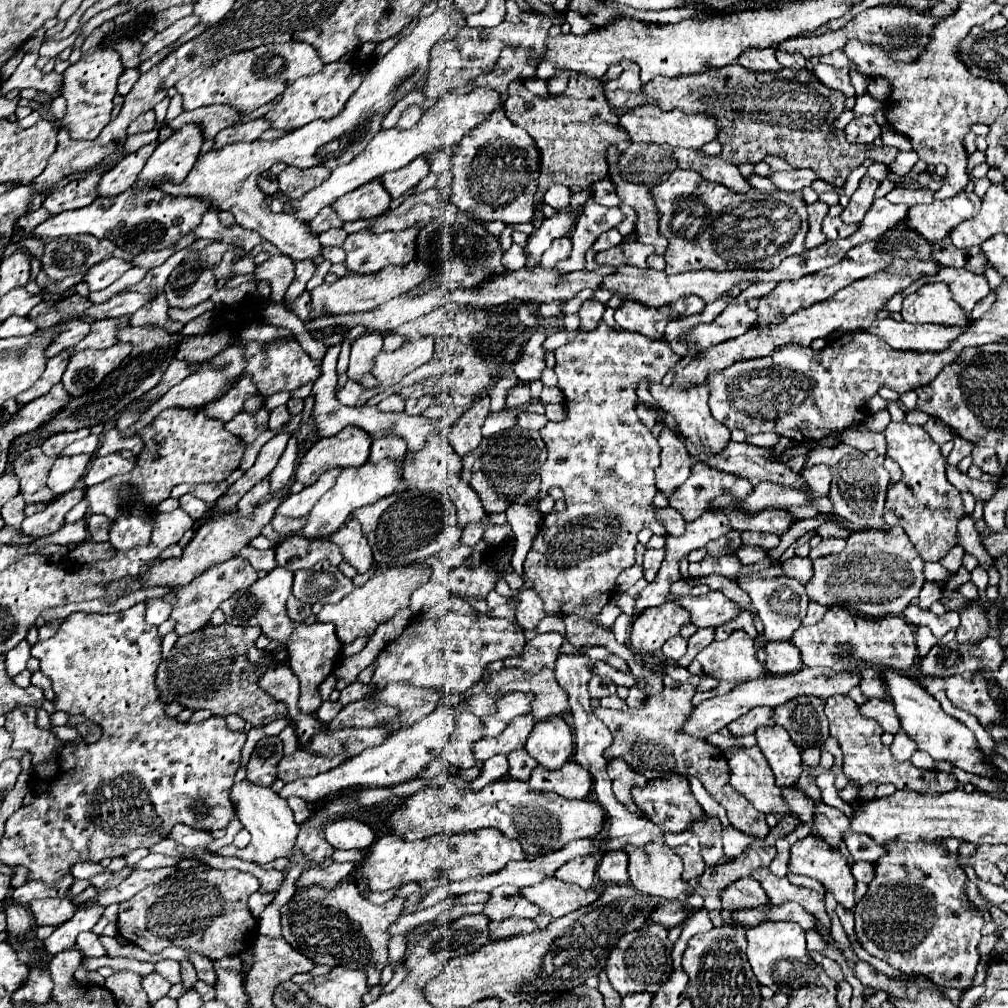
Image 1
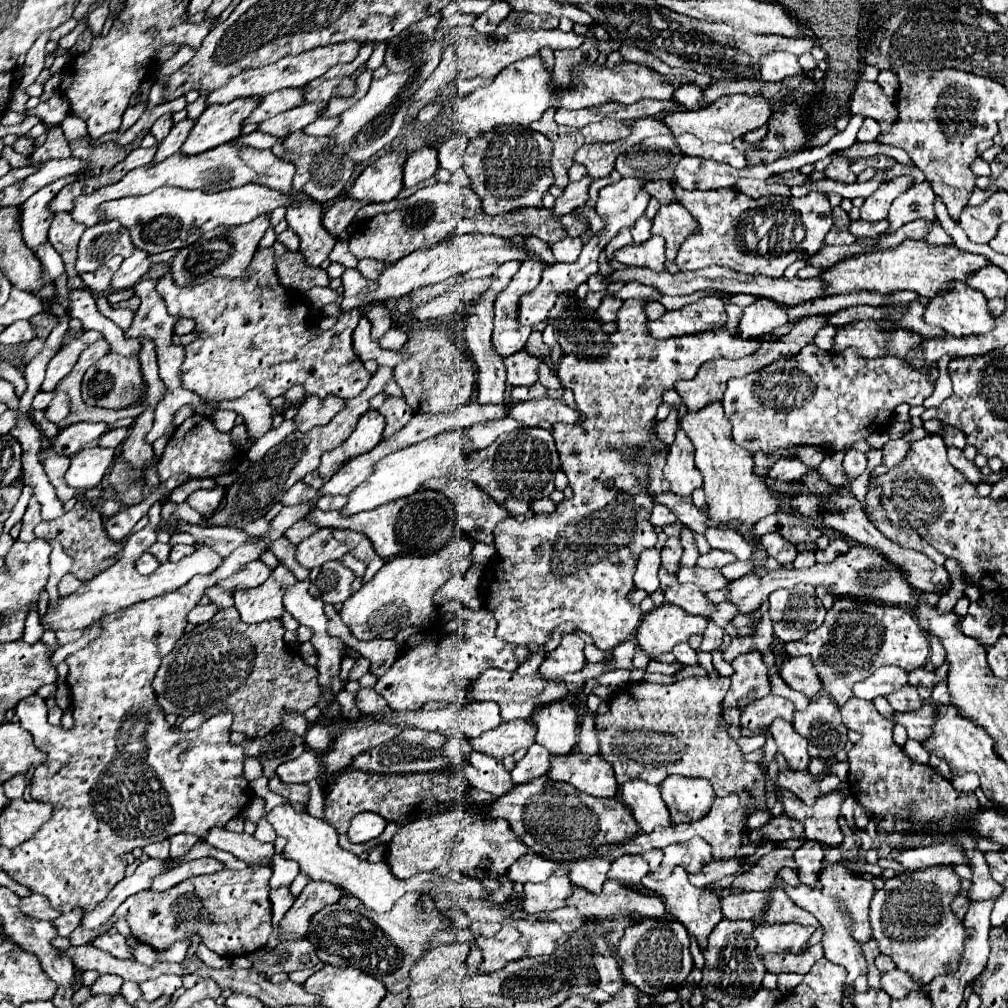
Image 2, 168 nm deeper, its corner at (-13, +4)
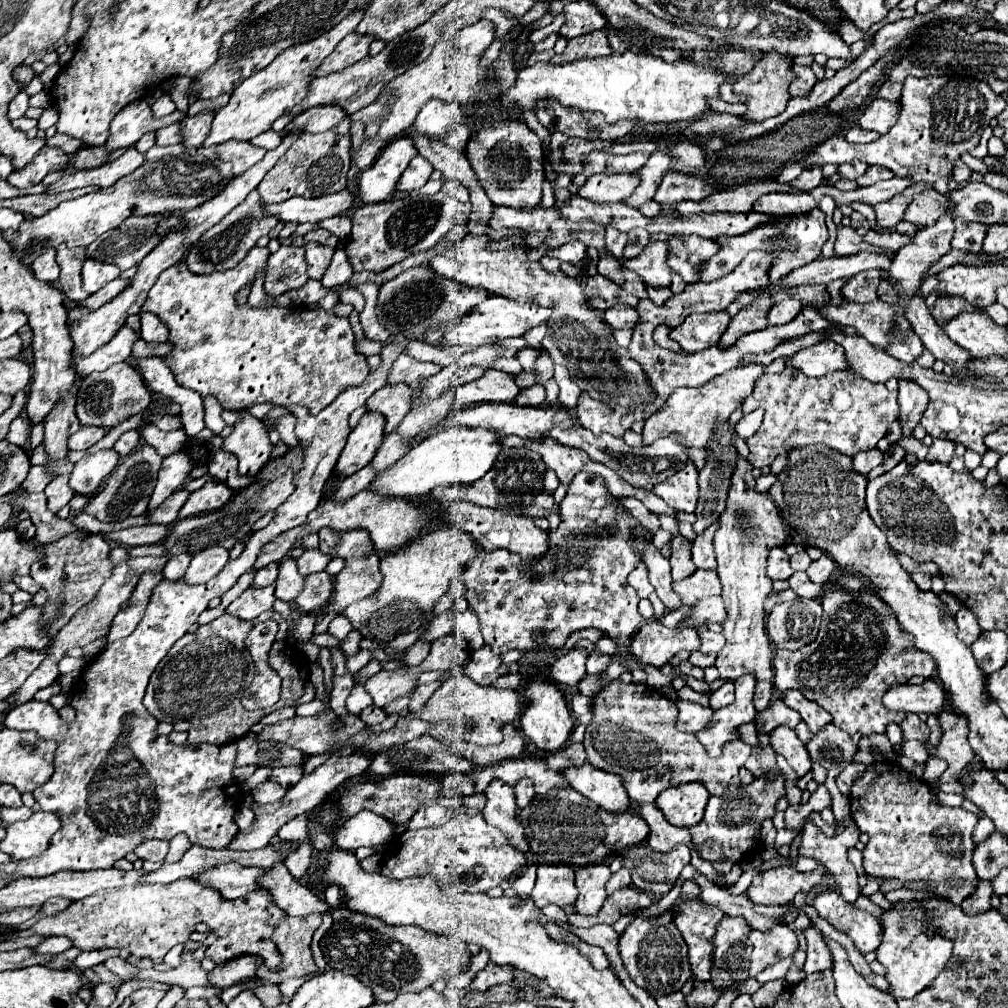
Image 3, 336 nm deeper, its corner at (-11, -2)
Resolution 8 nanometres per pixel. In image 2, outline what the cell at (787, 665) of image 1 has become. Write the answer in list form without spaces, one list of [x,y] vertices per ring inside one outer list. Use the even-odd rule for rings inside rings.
[[[808,655],[804,657],[786,657],[780,667],[780,677],[788,683],[790,689],[800,691],[808,697],[816,695],[822,689],[822,681],[812,665]]]

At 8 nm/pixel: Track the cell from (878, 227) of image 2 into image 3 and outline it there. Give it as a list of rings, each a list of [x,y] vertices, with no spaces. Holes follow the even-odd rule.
[[[868,231],[866,235],[864,235],[864,239],[870,243],[870,245],[878,245],[878,247],[882,247],[882,249],[890,249],[890,251],[900,251],[902,247],[906,247],[910,241],[912,241],[912,237],[910,235],[900,235],[900,233],[896,233],[896,231]]]

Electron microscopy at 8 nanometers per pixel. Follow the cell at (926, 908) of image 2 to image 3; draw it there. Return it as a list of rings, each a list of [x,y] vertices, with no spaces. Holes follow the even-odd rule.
[[[900,901],[894,909],[884,911],[884,937],[880,943],[878,961],[886,967],[886,981],[890,983],[890,995],[894,999],[912,999],[916,993],[926,989],[930,981],[946,967],[952,955],[952,943],[944,941],[944,937],[926,937],[922,933],[922,913],[914,913],[914,909],[906,909],[910,901]]]

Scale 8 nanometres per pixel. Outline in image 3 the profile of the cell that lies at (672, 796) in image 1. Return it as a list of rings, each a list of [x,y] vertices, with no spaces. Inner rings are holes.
[[[684,783],[660,793],[654,801],[666,821],[676,827],[692,827],[704,817],[704,807],[710,793],[702,783]]]

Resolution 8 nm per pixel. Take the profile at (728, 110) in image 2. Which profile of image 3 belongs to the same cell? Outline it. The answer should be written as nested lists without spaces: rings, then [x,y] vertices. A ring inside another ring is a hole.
[[[766,51],[766,53],[762,53],[762,59],[754,65],[754,69],[740,79],[742,87],[734,85],[736,93],[746,93],[748,95],[748,101],[746,101],[748,113],[742,115],[746,121],[764,121],[768,117],[780,115],[786,109],[786,103],[792,97],[788,93],[788,85],[796,77],[794,71],[792,71],[792,65],[794,65],[794,57],[780,55],[776,51]]]

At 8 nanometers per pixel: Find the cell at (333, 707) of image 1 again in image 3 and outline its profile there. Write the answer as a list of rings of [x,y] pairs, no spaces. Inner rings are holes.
[[[356,685],[350,693],[350,697],[346,699],[346,707],[352,715],[358,715],[362,709],[366,709],[368,705],[372,705],[372,697],[370,693],[364,689],[364,685]]]

